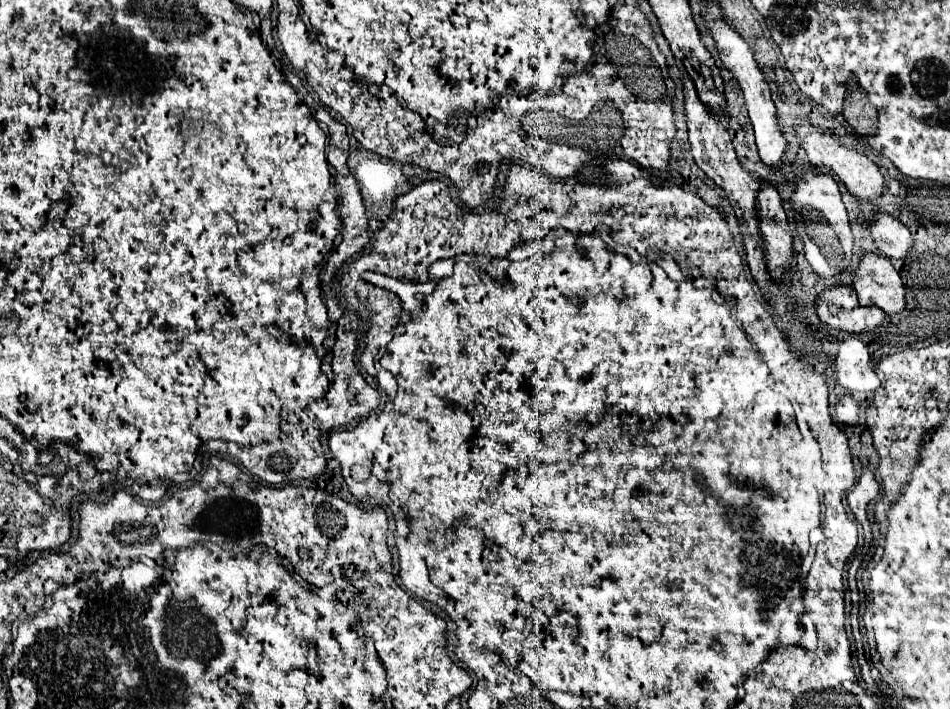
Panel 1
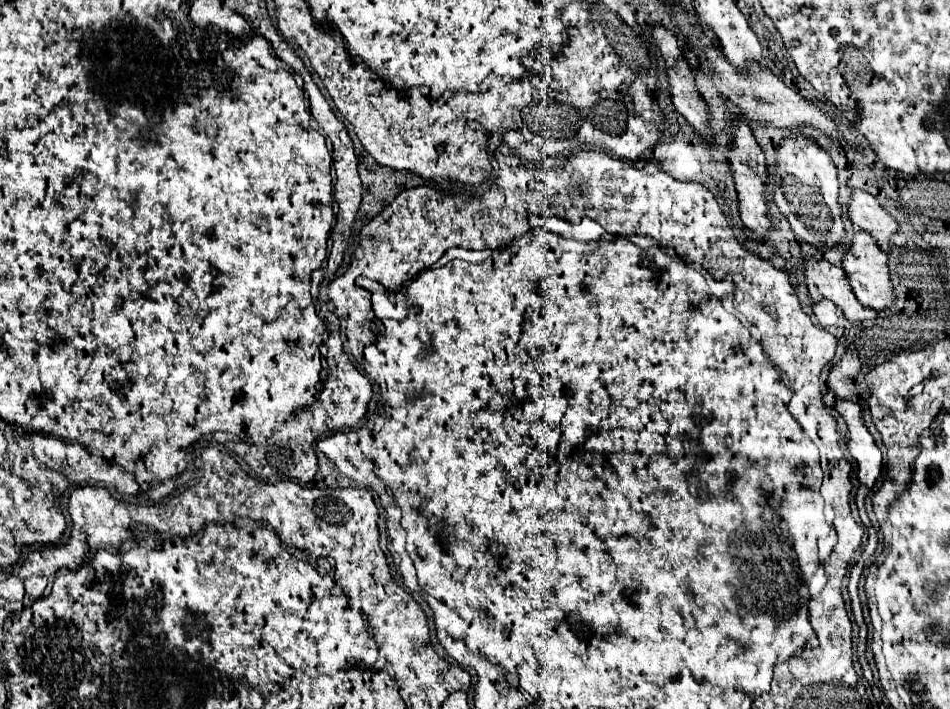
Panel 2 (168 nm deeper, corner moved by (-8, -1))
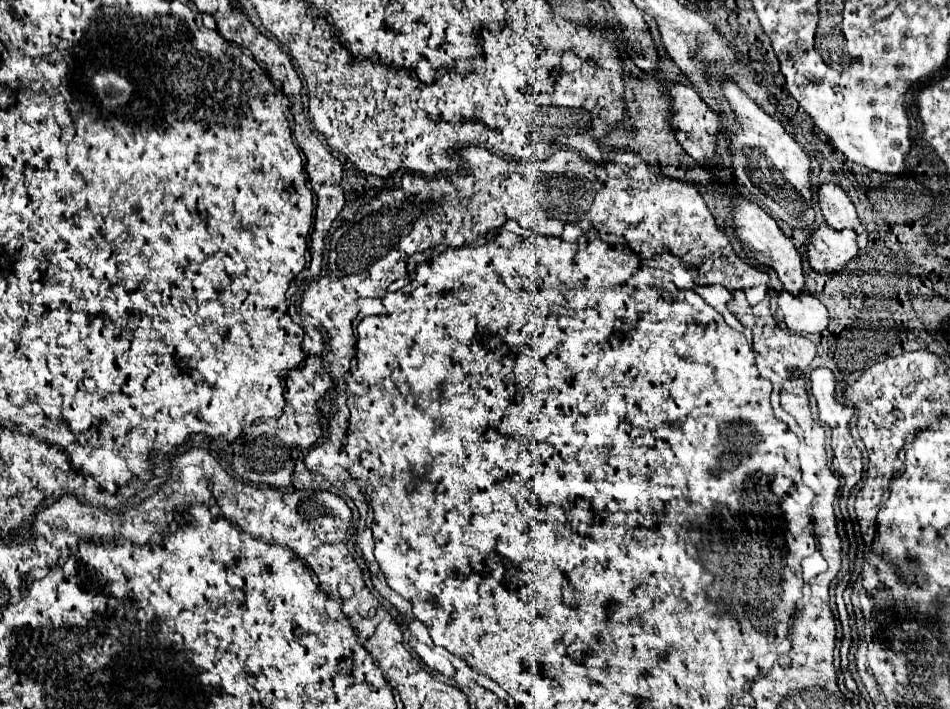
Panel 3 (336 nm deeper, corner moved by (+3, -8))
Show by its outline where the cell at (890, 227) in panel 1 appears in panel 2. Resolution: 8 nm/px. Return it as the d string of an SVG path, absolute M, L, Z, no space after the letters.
M855 189L849 199L847 217L855 229L863 229L877 239L877 245L889 253L889 237L897 231L897 221L865 191Z

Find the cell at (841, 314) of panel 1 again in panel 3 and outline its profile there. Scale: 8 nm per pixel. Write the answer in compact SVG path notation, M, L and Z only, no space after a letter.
M738 196L738 202L734 206L734 218L736 218L736 228L738 228L738 238L744 244L744 252L746 256L754 258L756 262L770 266L776 270L780 282L784 284L784 288L794 294L800 296L806 288L806 276L802 270L802 258L800 252L796 250L796 246L792 244L792 240L788 236L784 236L784 232L780 230L780 226L776 224L774 218L770 218L762 208L758 208L756 204L744 200Z

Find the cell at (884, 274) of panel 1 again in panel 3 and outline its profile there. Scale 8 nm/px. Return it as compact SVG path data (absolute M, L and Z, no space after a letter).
M820 226L810 236L808 244L812 270L818 274L840 274L846 264L860 252L856 238L856 232L850 228L834 230L830 226Z

